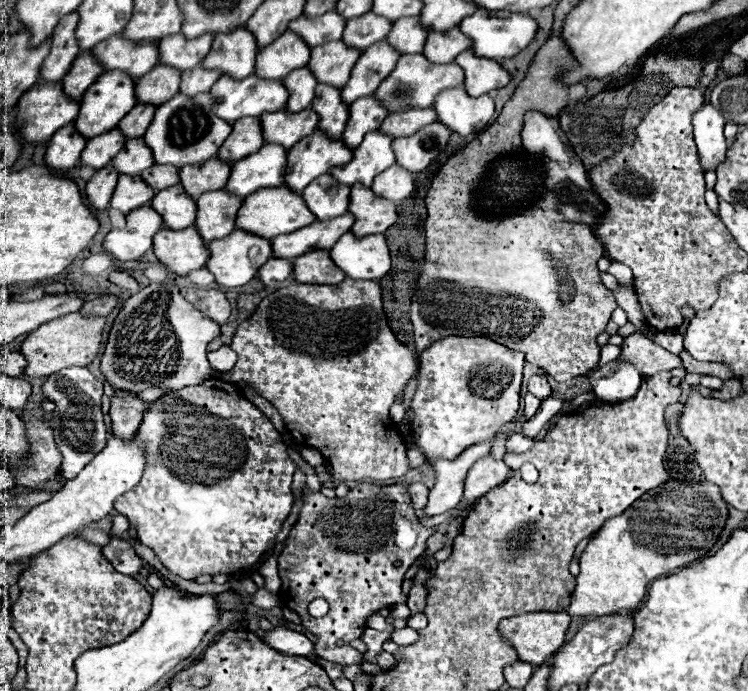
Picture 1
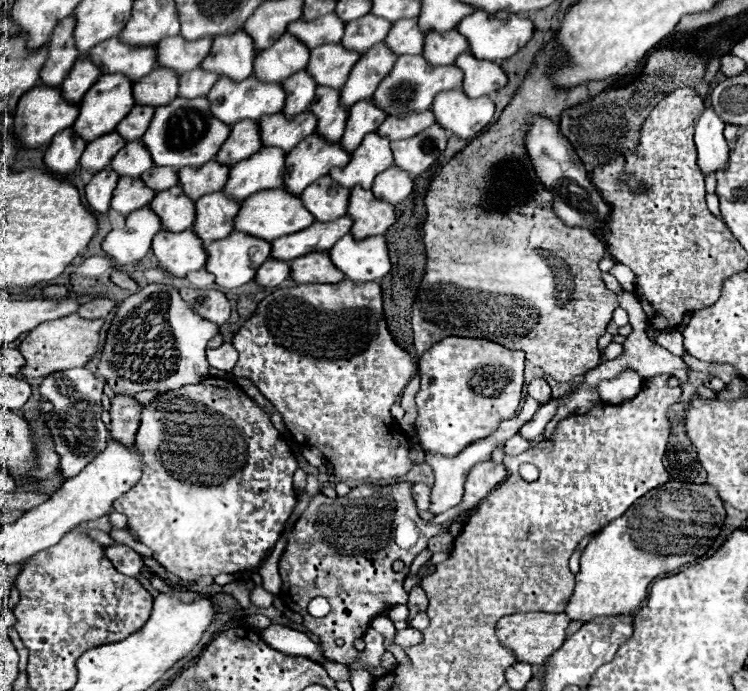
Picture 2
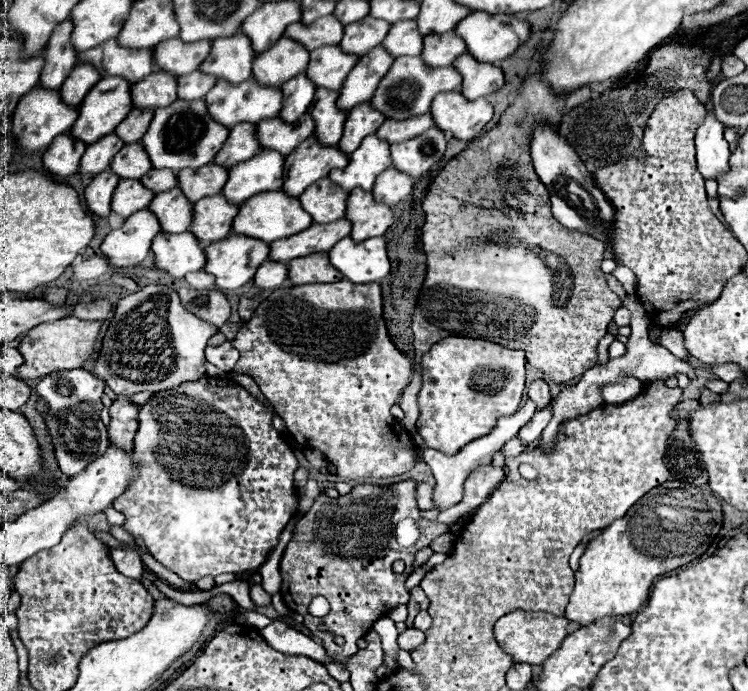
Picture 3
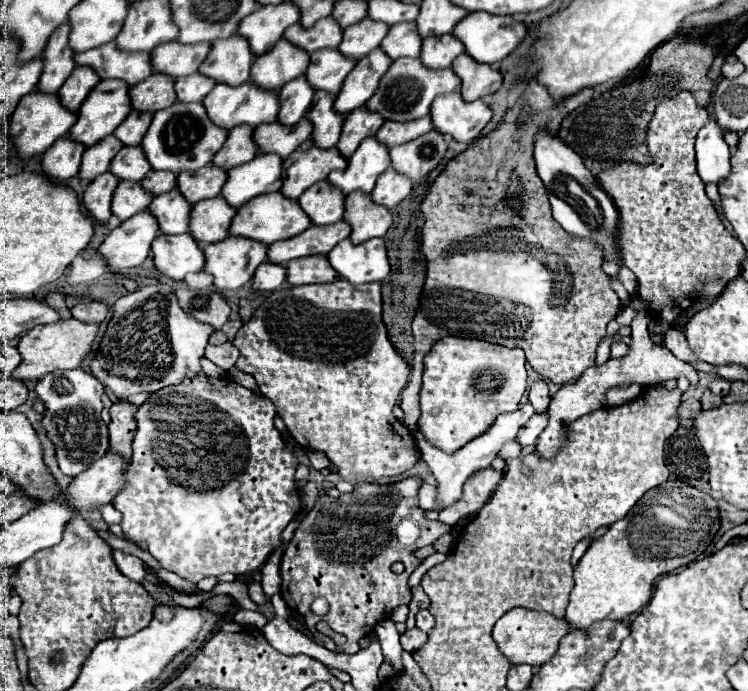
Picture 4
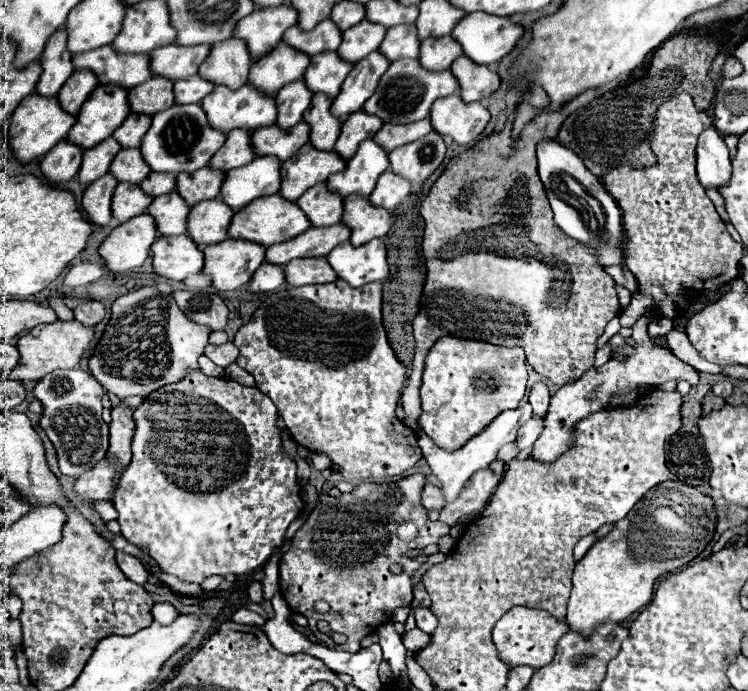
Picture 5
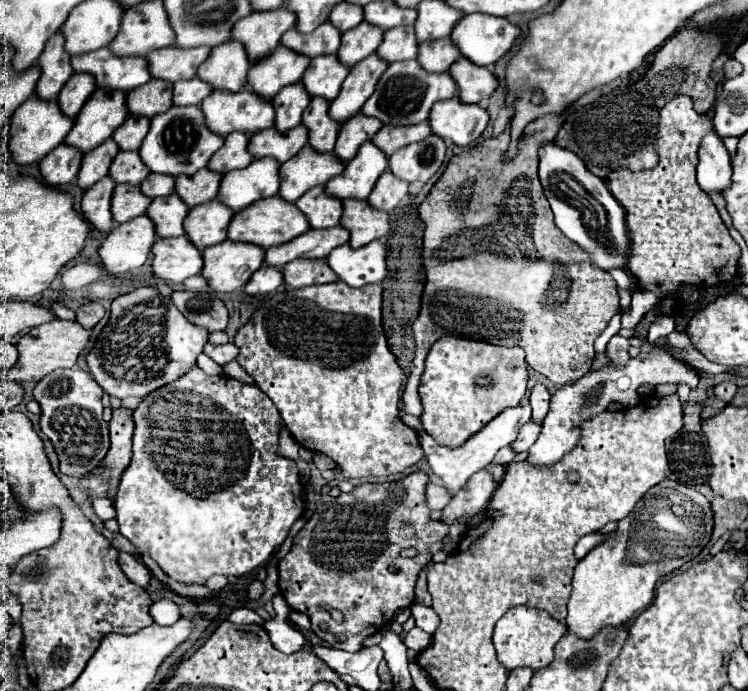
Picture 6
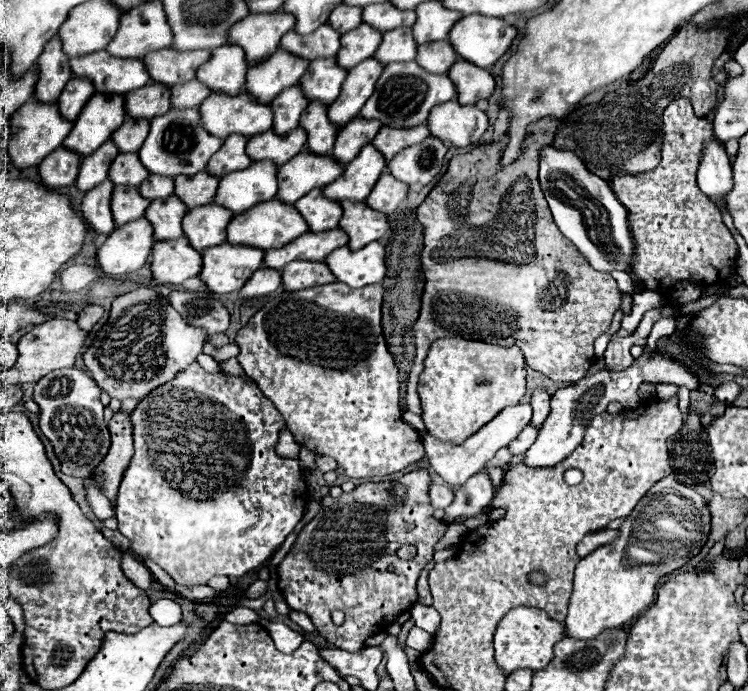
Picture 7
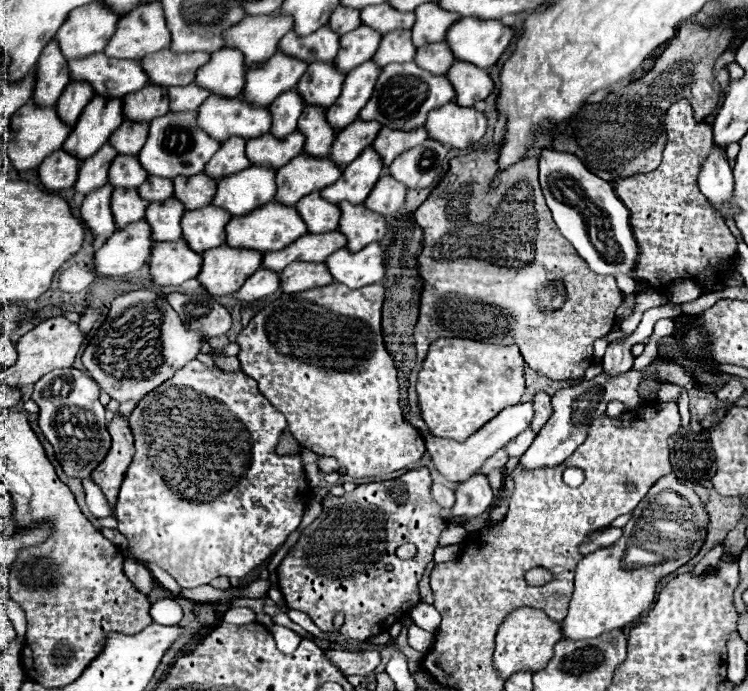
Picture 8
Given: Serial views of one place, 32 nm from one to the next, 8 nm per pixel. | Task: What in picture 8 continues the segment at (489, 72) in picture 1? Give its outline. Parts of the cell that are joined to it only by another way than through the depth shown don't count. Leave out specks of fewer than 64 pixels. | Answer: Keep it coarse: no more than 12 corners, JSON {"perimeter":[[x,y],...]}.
{"perimeter":[[454,62],[446,78],[458,106],[474,106],[494,88],[488,72]]}

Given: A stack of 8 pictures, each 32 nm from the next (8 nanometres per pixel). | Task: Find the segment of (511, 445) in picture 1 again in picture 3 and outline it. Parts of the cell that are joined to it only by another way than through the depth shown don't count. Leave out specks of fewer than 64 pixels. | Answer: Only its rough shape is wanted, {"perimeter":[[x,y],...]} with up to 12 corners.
{"perimeter":[[512,438],[504,448],[504,456],[518,456],[524,452],[520,438]]}

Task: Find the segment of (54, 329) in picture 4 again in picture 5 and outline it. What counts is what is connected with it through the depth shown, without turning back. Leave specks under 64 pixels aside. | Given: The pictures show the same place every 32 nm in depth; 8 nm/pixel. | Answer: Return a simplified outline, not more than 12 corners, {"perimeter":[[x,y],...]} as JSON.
{"perimeter":[[76,320],[34,326],[18,340],[8,380],[38,382],[78,366],[94,336]]}

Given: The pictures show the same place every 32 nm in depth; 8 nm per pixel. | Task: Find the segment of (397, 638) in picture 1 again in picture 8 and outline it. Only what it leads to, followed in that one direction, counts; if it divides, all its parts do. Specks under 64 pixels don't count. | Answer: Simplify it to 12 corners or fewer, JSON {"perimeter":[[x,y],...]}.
{"perimeter":[[410,626],[408,644],[422,654],[428,654],[434,634]]}

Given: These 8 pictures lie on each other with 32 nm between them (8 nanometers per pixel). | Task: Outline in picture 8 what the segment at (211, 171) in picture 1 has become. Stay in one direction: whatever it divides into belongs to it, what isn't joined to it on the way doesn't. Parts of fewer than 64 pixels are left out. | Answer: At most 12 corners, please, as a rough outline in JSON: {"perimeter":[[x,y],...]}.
{"perimeter":[[204,178],[174,180],[174,198],[186,210],[212,202],[216,182]]}

